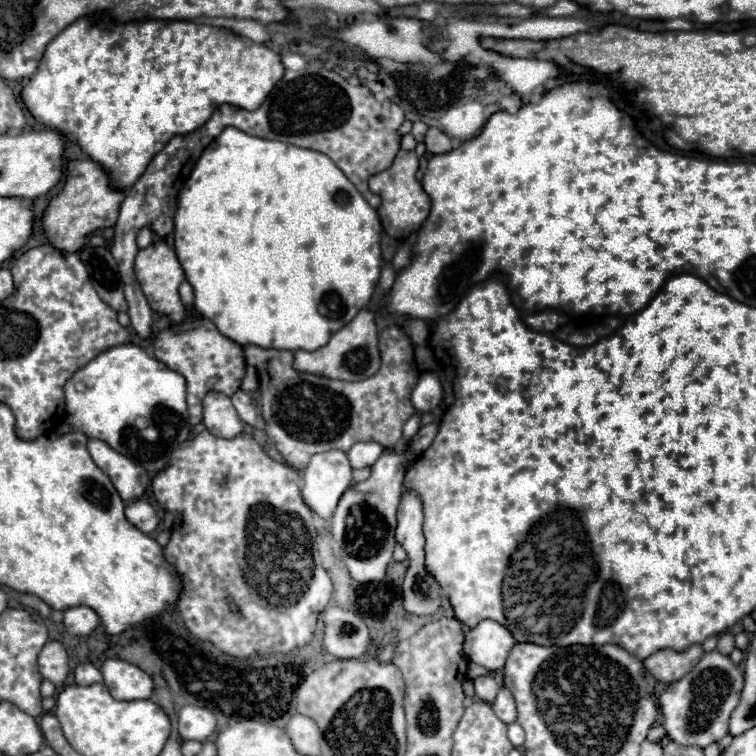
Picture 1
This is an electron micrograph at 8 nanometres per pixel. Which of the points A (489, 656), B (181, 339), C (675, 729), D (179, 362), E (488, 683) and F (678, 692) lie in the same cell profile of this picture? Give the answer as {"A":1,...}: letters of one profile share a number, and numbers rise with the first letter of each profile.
{"A":1,"B":2,"C":3,"D":2,"E":4,"F":3}

